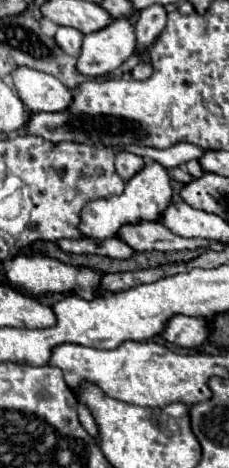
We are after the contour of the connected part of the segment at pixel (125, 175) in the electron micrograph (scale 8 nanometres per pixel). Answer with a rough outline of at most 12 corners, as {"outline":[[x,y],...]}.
{"outline":[[116,152],[116,172],[130,180],[144,168],[144,158]]}

